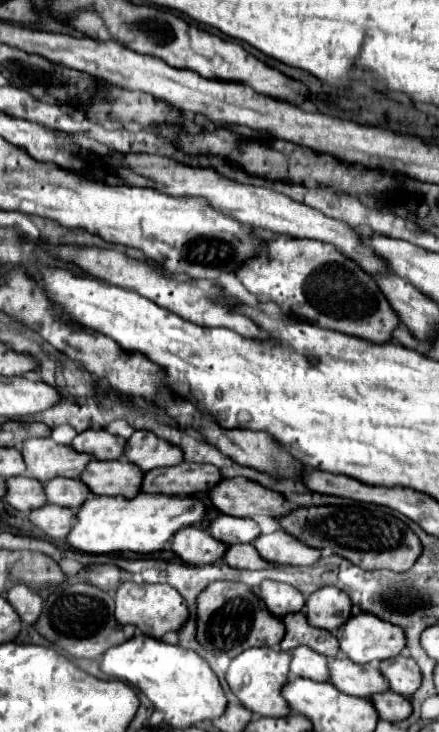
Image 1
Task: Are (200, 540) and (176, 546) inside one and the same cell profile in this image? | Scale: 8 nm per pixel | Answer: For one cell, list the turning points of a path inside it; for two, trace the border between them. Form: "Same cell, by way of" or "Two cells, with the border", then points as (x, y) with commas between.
Same cell, by way of (187, 531)

